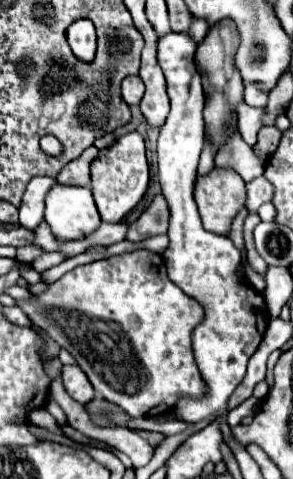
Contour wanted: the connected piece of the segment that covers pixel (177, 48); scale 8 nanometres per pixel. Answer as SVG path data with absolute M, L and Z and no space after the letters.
M166 33L158 41L158 63L164 71L168 97L170 97L170 115L166 125L160 129L158 137L158 173L162 193L170 207L170 245L164 251L168 277L190 297L194 297L204 307L204 321L192 333L192 347L202 379L208 385L208 397L200 401L182 399L174 407L174 415L182 421L198 423L202 419L214 417L222 431L224 443L234 443L230 435L232 427L228 425L228 399L234 389L242 383L246 375L246 363L250 355L258 349L262 335L268 325L268 309L264 297L254 289L246 287L238 275L240 251L234 247L230 237L210 233L202 227L196 203L194 203L194 181L200 151L204 147L204 91L200 83L200 73L194 65L196 41L190 33Z

